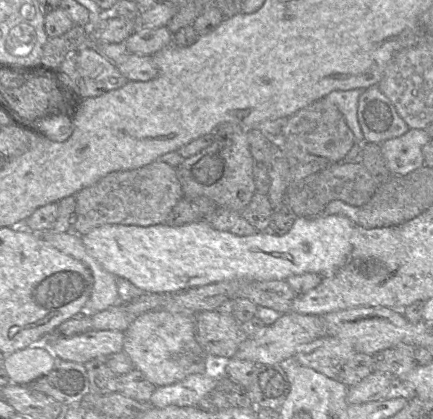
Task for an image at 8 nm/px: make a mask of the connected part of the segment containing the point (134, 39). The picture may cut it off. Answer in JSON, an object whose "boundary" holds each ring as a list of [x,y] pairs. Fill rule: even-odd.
{"boundary":[[[167,26],[134,32],[125,41],[129,53],[153,55],[161,49],[172,45],[173,35]]]}

